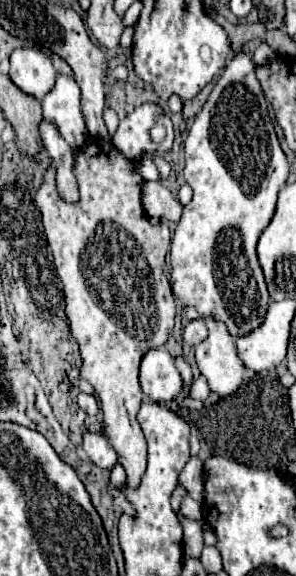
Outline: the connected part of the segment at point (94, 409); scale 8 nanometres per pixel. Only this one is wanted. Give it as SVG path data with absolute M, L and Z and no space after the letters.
M79 394L79 406L81 406L81 410L85 410L89 416L97 416L99 414L99 406L97 406L97 400L95 400L95 396L89 396L89 394Z

